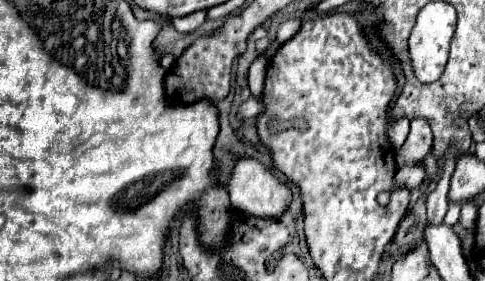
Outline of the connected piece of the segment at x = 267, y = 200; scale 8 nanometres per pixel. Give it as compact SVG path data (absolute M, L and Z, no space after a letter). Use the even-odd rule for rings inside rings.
M243 156L237 160L237 164L231 170L231 178L227 182L227 192L231 206L237 210L243 210L251 216L267 216L267 218L279 218L287 204L291 202L291 190L281 184L261 162L253 162L249 156Z

